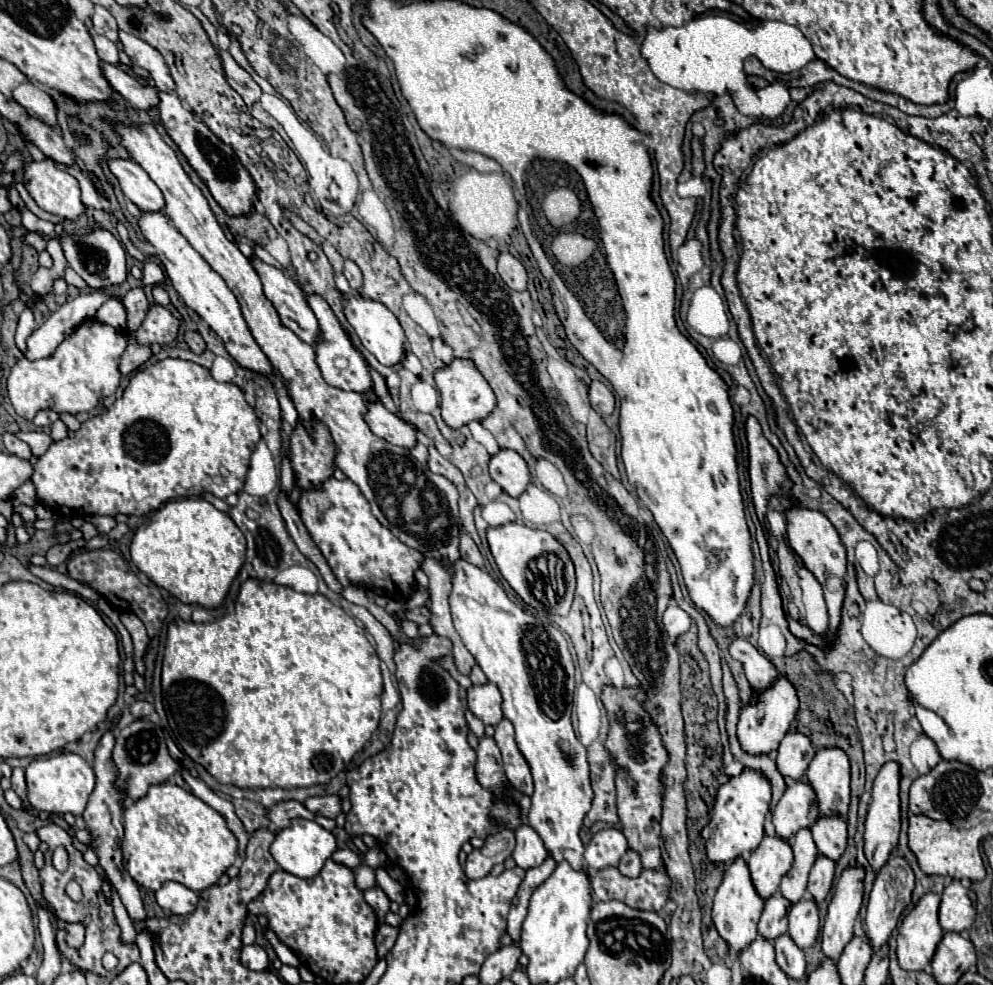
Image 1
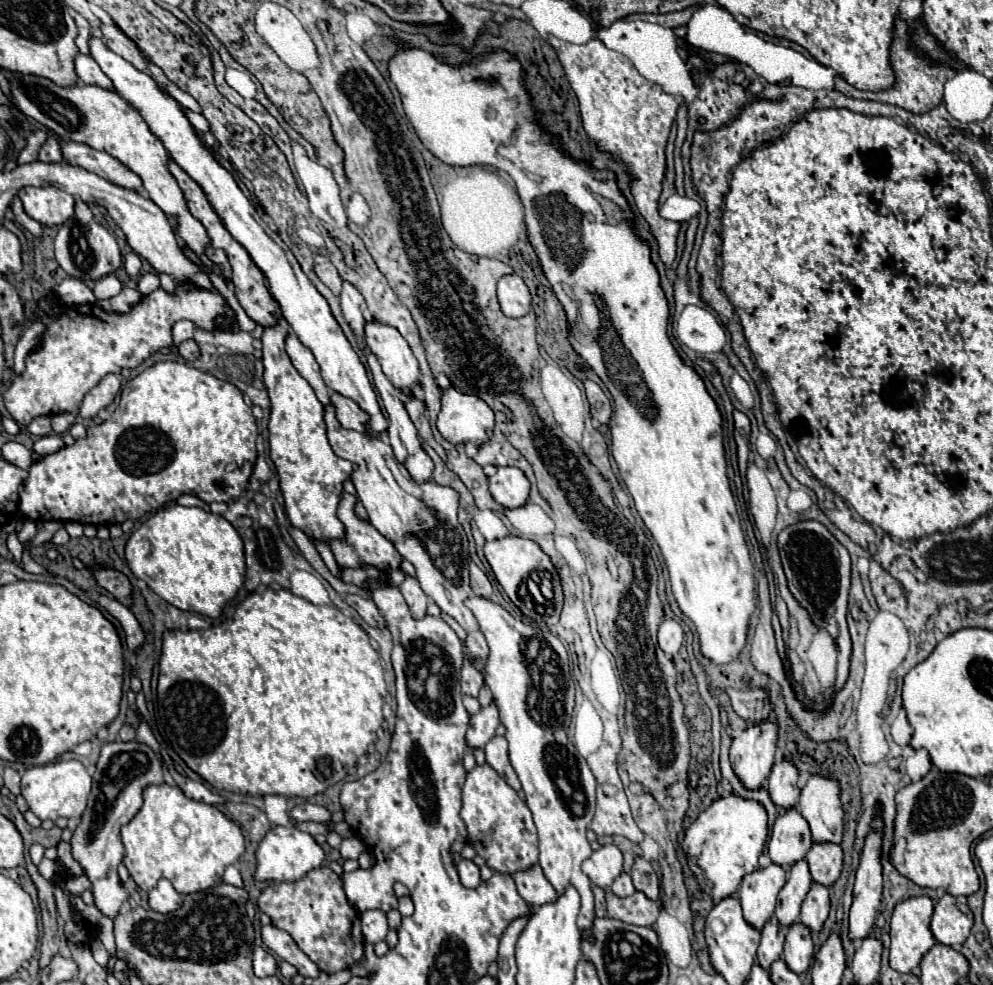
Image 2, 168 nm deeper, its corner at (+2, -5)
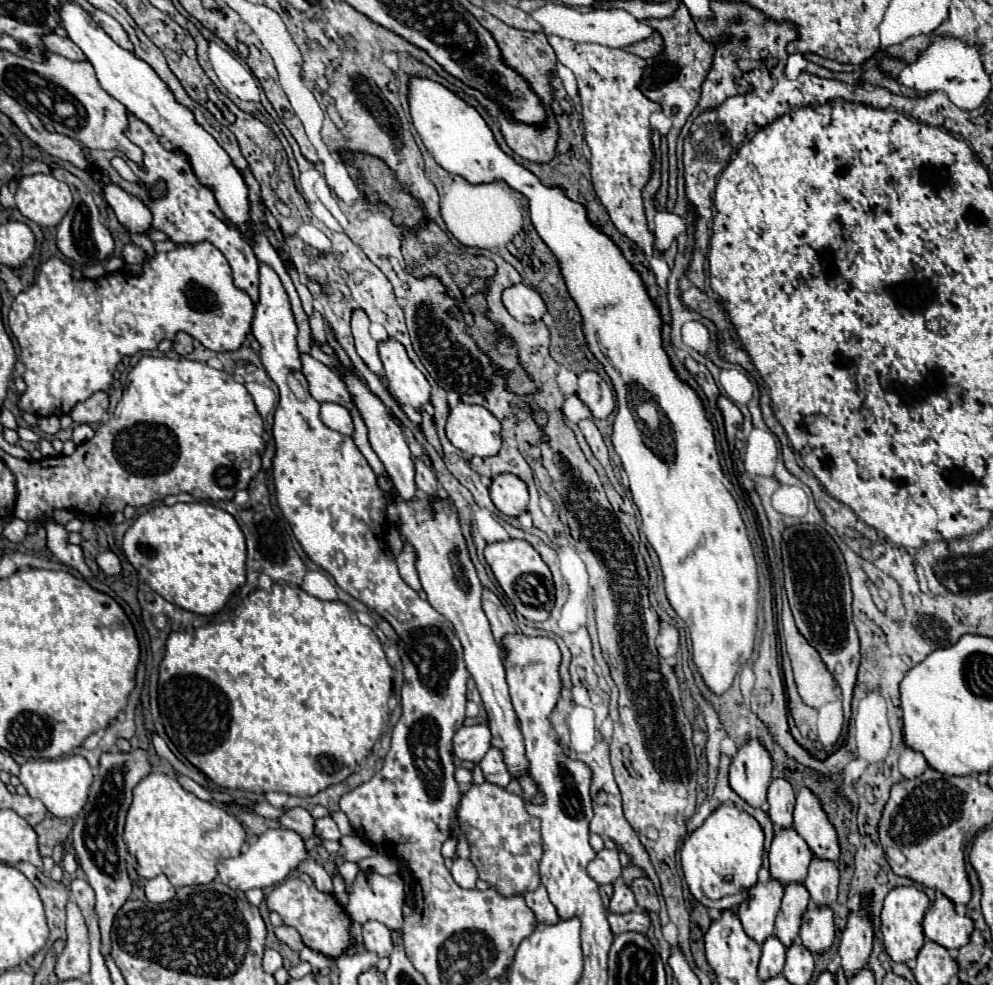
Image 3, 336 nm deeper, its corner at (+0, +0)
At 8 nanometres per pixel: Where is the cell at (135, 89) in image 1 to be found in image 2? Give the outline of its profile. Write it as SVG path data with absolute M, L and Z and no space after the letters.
M78 55L76 57L76 73L82 83L100 83L100 87L112 91L112 83L108 83L108 77L104 75L104 71L100 71L98 63L92 57Z

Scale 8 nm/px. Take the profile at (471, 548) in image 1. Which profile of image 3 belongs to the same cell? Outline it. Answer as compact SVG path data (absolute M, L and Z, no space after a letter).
M484 590L482 604L484 604L484 612L486 612L486 616L488 616L488 620L490 620L490 626L492 626L492 634L494 634L494 638L496 638L496 642L500 644L502 654L506 656L506 648L502 646L502 638L504 638L506 634L516 634L518 628L516 628L516 624L512 622L508 610L502 606L502 602L500 602L490 590Z

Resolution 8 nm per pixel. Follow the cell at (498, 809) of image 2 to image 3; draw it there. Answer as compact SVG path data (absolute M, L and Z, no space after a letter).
M484 782L480 786L472 784L462 796L458 822L470 846L470 862L476 866L478 878L488 882L490 888L508 898L514 894L526 894L540 886L540 820L528 814L522 796L510 794L490 782Z

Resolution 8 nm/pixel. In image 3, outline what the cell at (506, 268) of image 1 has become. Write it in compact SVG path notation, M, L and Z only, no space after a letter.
M516 284L508 290L504 290L502 294L502 302L506 306L506 310L518 320L518 322L536 322L546 314L546 306L544 300L540 298L540 294L526 286L526 284Z

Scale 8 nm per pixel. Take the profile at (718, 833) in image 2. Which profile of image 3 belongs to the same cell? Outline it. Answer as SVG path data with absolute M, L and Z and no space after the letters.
M726 804L714 810L698 830L688 834L680 850L680 864L692 896L706 908L724 912L738 908L748 898L748 890L756 884L762 866L762 852L764 834L760 824L736 806Z

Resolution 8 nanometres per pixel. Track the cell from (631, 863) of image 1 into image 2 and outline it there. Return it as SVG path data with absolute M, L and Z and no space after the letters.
M620 873L620 877L612 883L612 887L610 887L618 897L628 897L628 895L632 895L636 889L634 889L634 885L632 885L632 877L628 875L628 873Z

